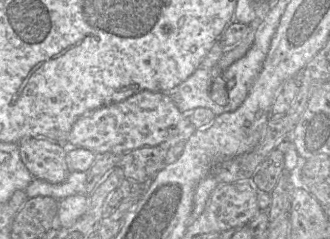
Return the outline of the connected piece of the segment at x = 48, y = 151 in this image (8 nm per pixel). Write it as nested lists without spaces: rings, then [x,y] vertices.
[[[24,138],[17,142],[20,158],[33,179],[43,180],[52,184],[64,182],[70,174],[66,162],[67,145],[49,138]]]

